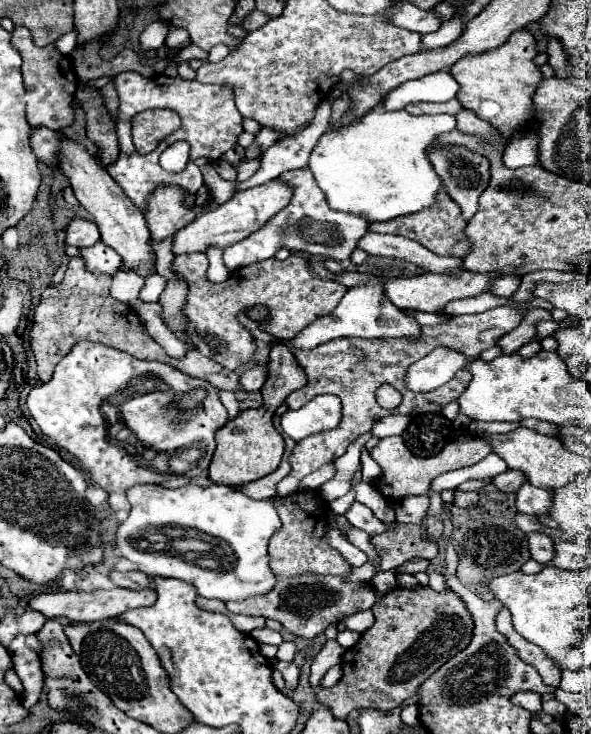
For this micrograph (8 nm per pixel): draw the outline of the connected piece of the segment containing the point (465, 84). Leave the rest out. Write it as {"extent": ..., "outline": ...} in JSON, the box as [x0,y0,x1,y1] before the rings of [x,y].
{"extent":[450,30,542,134],"outline":[[[516,30],[510,38],[498,46],[496,50],[466,54],[460,58],[450,74],[460,84],[460,92],[456,94],[458,102],[472,110],[478,118],[498,128],[502,134],[514,134],[518,128],[524,128],[528,122],[528,114],[532,112],[532,94],[542,80],[538,66],[534,66],[536,42],[528,30]]]}

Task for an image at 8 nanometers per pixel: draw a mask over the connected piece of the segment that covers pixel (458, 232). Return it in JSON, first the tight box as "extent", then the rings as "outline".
{"extent":[368,194,468,258],"outline":[[[448,194],[436,202],[436,206],[430,206],[428,210],[420,210],[420,214],[406,214],[404,218],[392,218],[392,222],[374,222],[368,226],[370,232],[380,232],[380,234],[398,234],[410,240],[420,242],[428,250],[440,254],[440,256],[458,256],[462,258],[468,252],[468,242],[464,238],[464,226],[466,222],[460,216],[460,208]]]}

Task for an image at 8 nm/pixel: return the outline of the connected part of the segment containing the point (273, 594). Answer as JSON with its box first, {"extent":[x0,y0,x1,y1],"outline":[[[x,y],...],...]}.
{"extent":[226,574,378,640],"outline":[[[300,574],[298,578],[280,578],[276,586],[264,596],[246,598],[244,602],[226,602],[226,606],[234,614],[264,616],[264,618],[278,620],[294,636],[314,640],[332,624],[338,624],[356,612],[370,610],[376,596],[378,596],[376,590],[368,590],[366,586],[358,582],[348,582],[346,578],[340,578],[340,576]]]}

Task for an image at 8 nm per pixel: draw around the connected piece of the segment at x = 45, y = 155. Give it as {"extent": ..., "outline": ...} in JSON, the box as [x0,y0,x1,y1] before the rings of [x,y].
{"extent":[30,128,60,168],"outline":[[[32,128],[32,134],[30,134],[30,142],[32,142],[32,150],[34,154],[44,160],[50,168],[56,166],[56,154],[58,154],[58,146],[60,146],[60,140],[58,140],[58,132],[54,130],[48,130],[48,128]]]}

